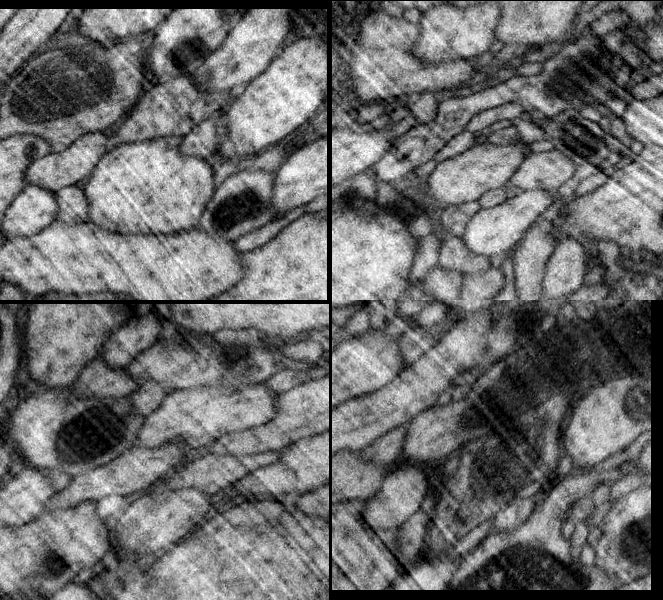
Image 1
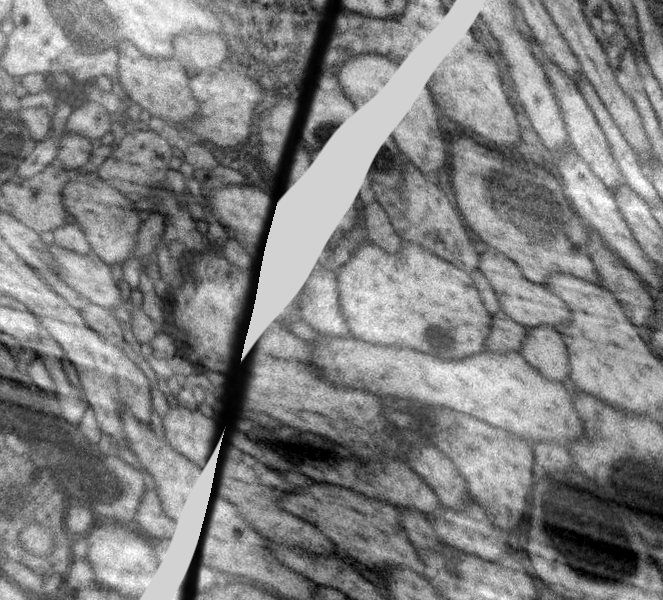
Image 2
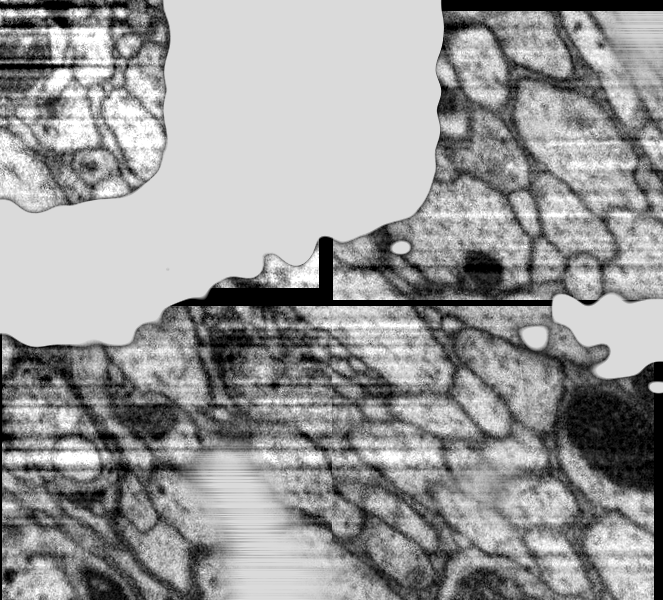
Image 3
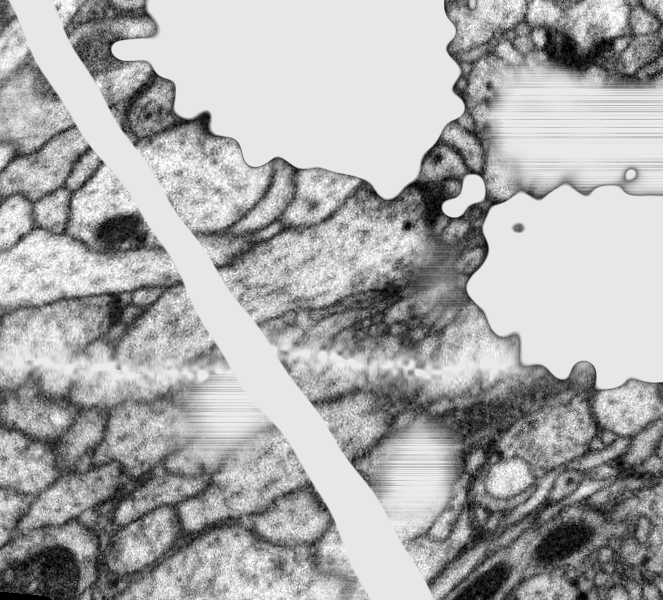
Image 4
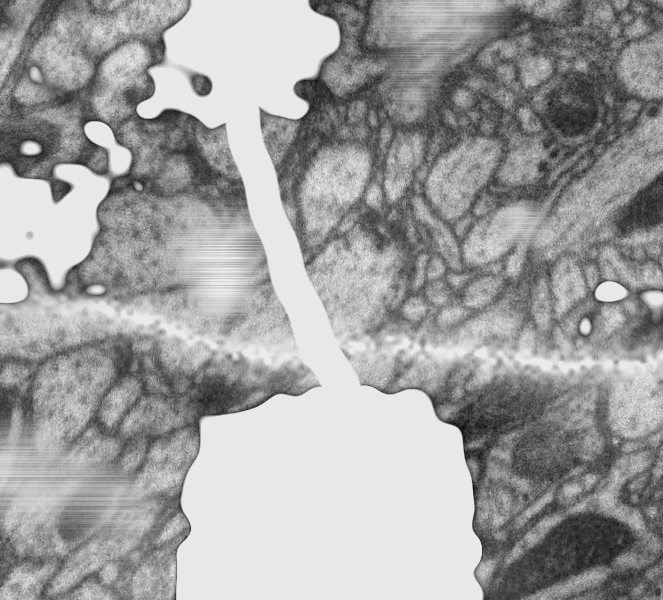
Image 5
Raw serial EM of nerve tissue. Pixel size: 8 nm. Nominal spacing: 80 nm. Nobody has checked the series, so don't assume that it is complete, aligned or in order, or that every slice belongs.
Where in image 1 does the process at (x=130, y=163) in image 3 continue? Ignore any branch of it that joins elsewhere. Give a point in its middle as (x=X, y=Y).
(x=483, y=166)

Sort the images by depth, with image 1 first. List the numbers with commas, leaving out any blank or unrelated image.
1, 5, 2, 4, 3

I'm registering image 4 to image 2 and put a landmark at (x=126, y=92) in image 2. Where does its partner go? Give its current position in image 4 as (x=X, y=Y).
(x=520, y=23)

